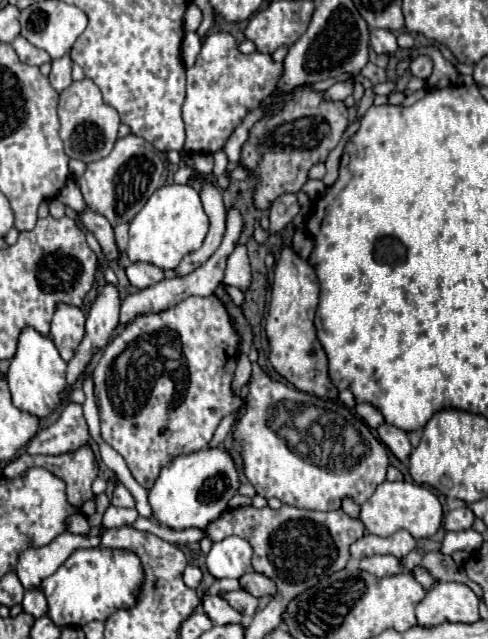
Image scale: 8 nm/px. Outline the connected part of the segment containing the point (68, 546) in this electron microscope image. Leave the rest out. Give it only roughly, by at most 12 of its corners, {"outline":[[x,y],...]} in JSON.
{"outline":[[60,533],[44,547],[18,555],[16,575],[24,589],[38,587],[76,547],[98,537]]}

